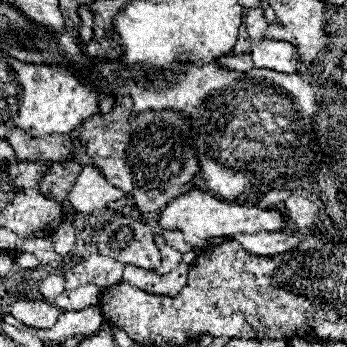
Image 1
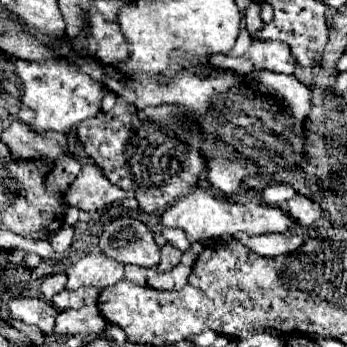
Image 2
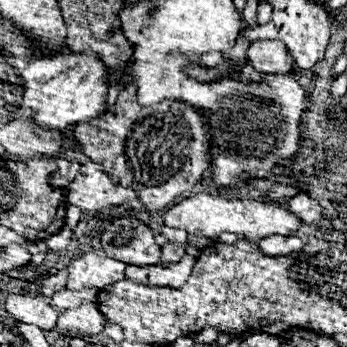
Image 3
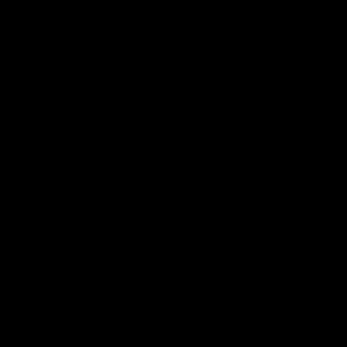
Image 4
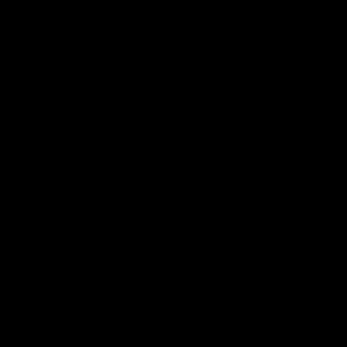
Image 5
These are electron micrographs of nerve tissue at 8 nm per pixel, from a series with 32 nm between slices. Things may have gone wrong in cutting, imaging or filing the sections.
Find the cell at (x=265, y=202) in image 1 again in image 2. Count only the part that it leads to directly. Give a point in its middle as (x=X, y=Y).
(x=274, y=195)

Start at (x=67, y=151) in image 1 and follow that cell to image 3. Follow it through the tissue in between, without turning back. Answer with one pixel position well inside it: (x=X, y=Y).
(x=21, y=138)

